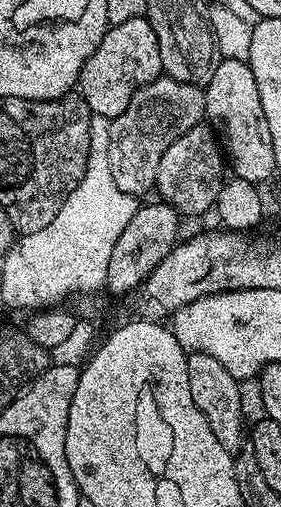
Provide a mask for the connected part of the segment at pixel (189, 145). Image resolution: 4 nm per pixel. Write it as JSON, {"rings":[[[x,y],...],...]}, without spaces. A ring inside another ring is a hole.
{"rings":[[[197,124],[164,151],[156,173],[156,194],[182,216],[210,212],[225,184],[223,167],[225,171],[225,155],[217,133],[208,124]]]}

